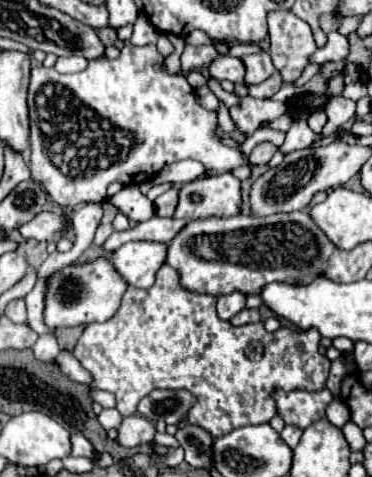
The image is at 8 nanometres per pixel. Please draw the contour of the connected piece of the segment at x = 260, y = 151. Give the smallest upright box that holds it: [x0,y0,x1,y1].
[249,142,277,166]

